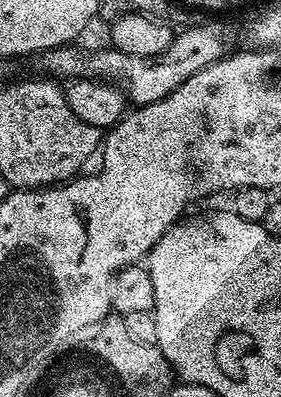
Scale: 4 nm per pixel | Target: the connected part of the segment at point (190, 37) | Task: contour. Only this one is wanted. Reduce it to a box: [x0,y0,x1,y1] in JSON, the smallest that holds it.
[39,20,235,107]

